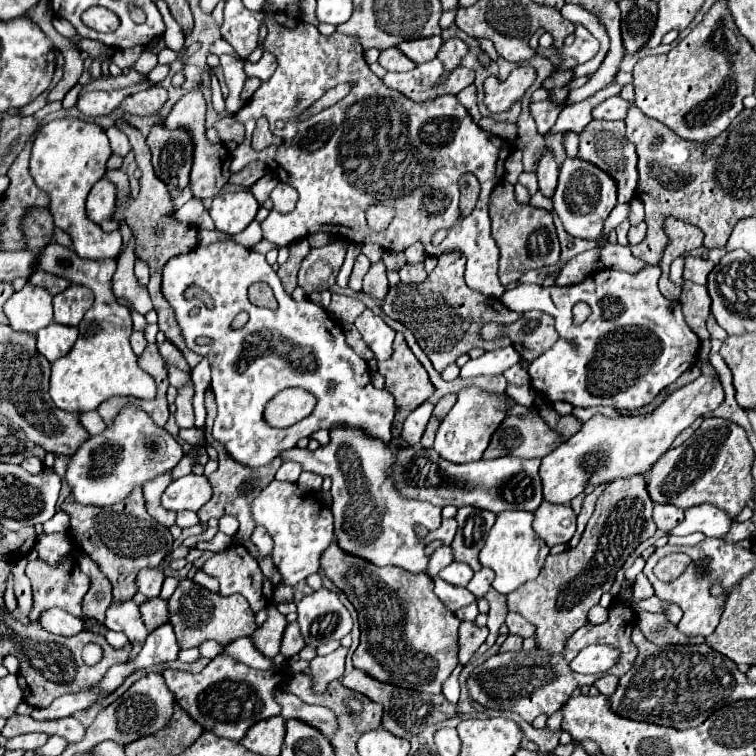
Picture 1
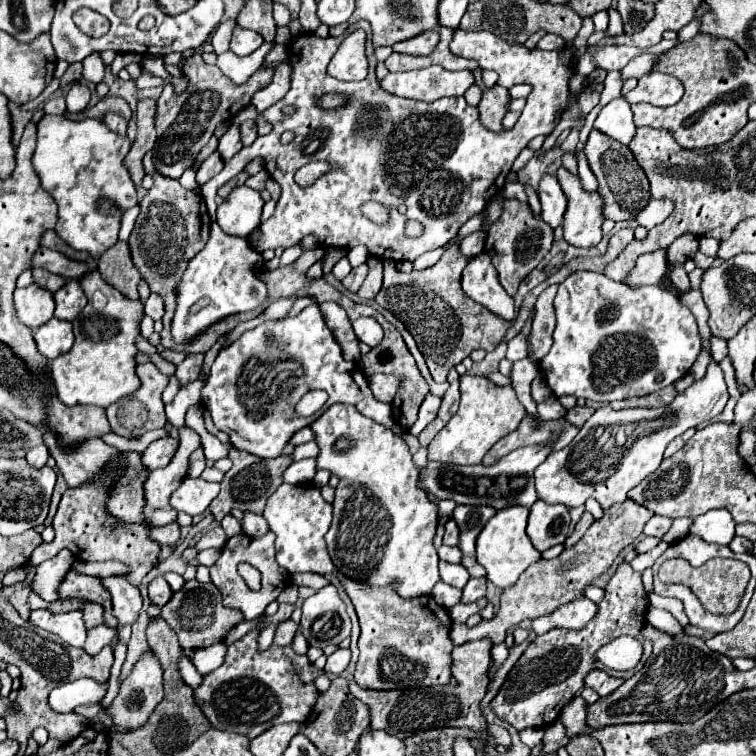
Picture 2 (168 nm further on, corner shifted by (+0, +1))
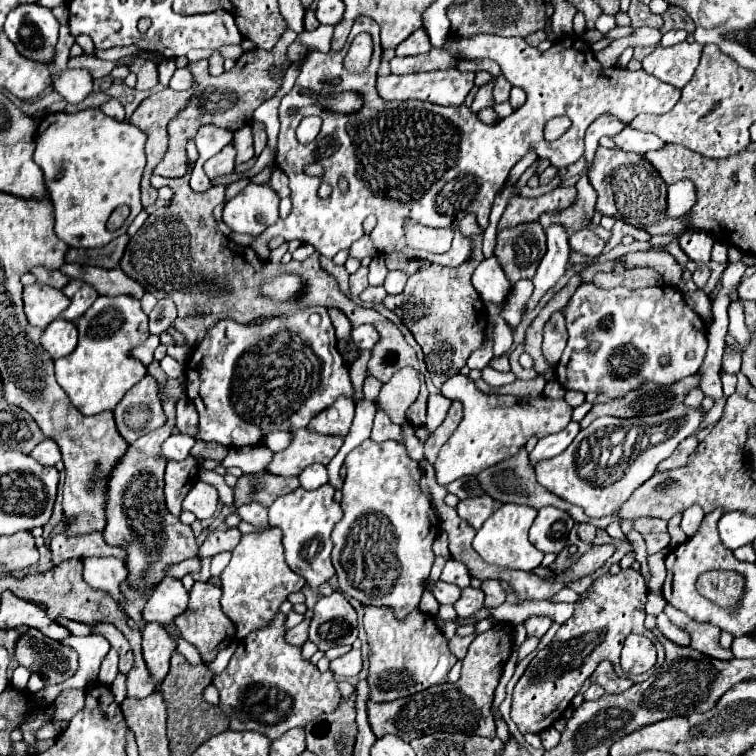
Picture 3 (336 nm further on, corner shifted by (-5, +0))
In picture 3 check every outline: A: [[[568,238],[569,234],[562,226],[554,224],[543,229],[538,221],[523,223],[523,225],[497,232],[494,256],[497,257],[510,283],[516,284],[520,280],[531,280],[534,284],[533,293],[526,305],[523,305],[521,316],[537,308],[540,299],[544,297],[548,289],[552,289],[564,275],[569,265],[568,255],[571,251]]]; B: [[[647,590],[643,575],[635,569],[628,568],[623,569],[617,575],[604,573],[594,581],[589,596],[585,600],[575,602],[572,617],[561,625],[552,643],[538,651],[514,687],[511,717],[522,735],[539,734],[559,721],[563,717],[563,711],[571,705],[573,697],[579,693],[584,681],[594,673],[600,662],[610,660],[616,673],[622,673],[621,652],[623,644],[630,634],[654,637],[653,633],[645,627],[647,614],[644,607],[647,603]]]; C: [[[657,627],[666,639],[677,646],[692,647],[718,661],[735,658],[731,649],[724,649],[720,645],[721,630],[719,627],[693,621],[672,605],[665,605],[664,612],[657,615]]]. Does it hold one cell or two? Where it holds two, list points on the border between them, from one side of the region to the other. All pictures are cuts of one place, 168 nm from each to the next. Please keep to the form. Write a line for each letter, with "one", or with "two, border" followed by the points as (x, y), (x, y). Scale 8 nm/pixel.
A: two, border (545, 229), (546, 250), (531, 279)
B: one
C: two, border (665, 612), (674, 623), (688, 633), (690, 638), (689, 646)

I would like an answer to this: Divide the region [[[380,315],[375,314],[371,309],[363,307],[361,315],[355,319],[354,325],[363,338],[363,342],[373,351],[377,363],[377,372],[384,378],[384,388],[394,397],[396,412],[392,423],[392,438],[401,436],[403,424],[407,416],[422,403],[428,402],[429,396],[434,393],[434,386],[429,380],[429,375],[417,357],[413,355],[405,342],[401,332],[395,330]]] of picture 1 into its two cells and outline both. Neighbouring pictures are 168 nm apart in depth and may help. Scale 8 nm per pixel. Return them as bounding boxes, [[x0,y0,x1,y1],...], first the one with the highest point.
[[354,307,396,361],[377,332,434,438]]

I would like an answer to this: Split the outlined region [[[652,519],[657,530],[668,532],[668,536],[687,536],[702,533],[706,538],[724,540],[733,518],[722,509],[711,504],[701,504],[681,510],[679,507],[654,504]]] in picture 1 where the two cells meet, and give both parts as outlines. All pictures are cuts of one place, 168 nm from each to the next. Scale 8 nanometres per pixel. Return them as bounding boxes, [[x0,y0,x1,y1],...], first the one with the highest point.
[[652,504,684,531],[668,504,733,540]]

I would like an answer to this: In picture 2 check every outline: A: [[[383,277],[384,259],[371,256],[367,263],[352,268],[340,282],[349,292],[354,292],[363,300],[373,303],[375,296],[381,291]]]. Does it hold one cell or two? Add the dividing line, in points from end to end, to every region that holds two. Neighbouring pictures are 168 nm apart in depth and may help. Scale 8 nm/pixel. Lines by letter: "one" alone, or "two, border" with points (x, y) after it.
A: two, border (367, 263), (367, 273), (356, 293)

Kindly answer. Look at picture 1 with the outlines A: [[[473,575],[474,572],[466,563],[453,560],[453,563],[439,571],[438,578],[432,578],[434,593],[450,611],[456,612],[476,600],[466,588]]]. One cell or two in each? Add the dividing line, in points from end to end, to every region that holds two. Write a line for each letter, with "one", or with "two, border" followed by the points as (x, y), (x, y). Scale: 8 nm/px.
A: two, border (438, 578), (442, 578), (450, 584), (465, 587)

